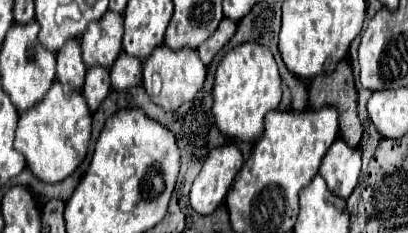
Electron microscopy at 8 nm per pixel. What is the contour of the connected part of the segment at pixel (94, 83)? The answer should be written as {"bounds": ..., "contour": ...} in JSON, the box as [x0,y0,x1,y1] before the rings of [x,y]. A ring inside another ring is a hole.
{"bounds":[83,67,111,113],"contour":[[[89,67],[85,85],[83,85],[83,95],[85,95],[87,105],[93,113],[103,103],[103,99],[109,95],[109,91],[111,91],[109,71],[105,67]]]}

